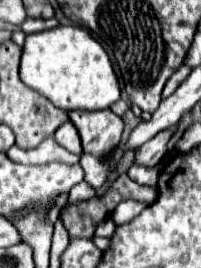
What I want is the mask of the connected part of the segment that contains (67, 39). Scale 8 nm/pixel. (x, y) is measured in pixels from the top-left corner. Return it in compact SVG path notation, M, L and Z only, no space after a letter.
M78 26L28 34L22 52L22 82L62 110L104 110L120 98L118 78L104 48Z

